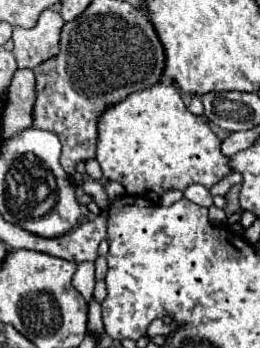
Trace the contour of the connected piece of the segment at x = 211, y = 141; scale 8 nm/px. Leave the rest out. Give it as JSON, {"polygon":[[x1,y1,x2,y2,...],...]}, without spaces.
{"polygon":[[157,82,147,90,133,92,125,100,105,108,99,116,99,140,97,140,97,162,107,180,115,180,123,184,129,194,143,194,147,188,163,194,167,190,185,190,191,184,203,184,211,188,221,178,225,178,231,170,227,166,227,158,221,154,221,140,211,132,205,118,193,116,173,82]]}

